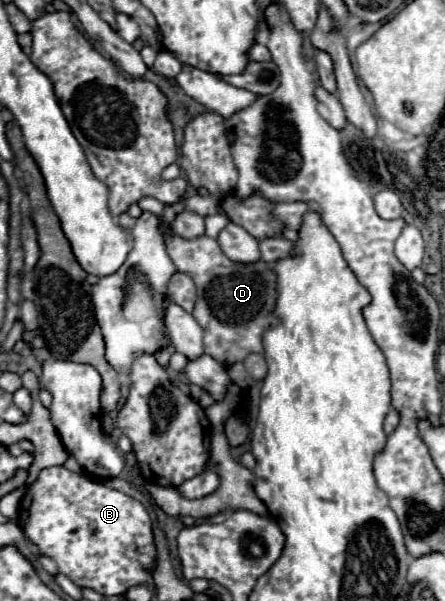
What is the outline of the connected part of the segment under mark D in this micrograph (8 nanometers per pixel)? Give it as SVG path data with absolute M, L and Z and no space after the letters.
M165 236L167 254L173 260L177 272L189 274L197 286L195 320L203 328L205 354L213 356L225 366L245 360L253 352L263 352L261 336L269 328L273 318L273 306L277 298L273 264L263 260L255 264L235 264L221 252L217 240L201 236L199 240L183 240L179 236Z

